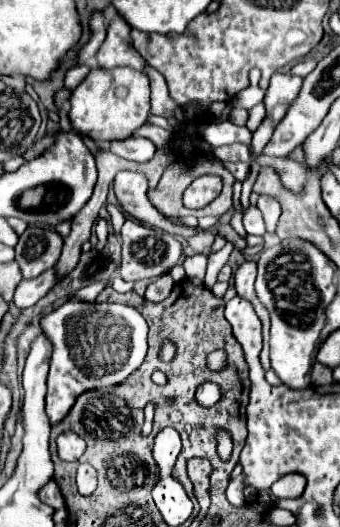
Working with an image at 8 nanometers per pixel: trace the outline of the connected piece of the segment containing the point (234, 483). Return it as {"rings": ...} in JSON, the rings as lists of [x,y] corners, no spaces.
{"rings":[[[240,474],[230,481],[226,489],[226,497],[228,498],[228,501],[236,507],[242,506],[245,502],[243,491],[248,488],[248,484],[242,484],[242,482],[244,482],[244,476]]]}

